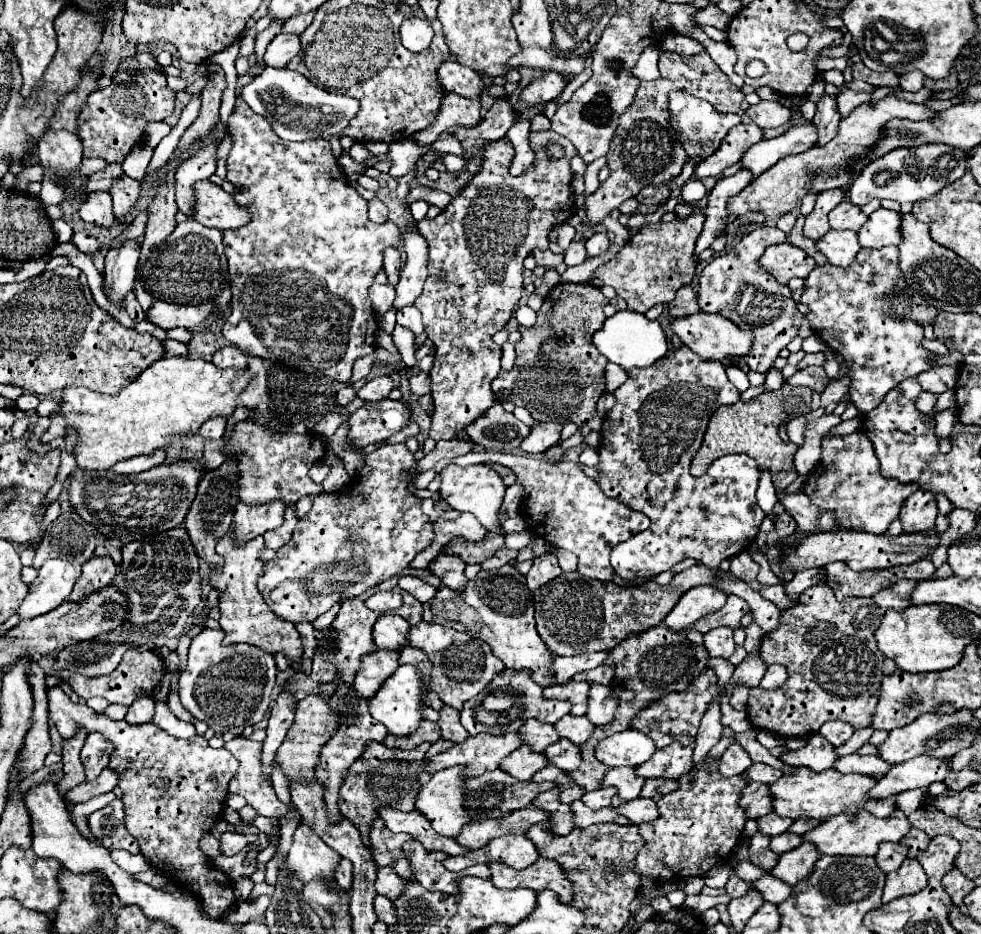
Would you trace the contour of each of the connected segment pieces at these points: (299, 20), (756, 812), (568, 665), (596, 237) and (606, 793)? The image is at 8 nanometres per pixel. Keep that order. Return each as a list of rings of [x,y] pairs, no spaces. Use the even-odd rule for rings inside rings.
[[[304,13],[304,15],[296,15],[296,17],[290,17],[286,23],[284,23],[284,33],[296,33],[300,35],[310,23],[312,23],[312,17],[314,13]]]
[[[750,781],[740,793],[740,807],[746,811],[746,819],[756,819],[772,811],[768,799],[768,785]]]
[[[606,651],[600,653],[584,653],[584,655],[574,655],[574,657],[556,657],[552,659],[552,673],[554,673],[554,683],[566,683],[570,681],[576,673],[594,669],[604,663]]]
[[[594,233],[588,241],[586,241],[586,249],[588,249],[588,255],[600,255],[608,249],[610,241],[604,233]]]
[[[602,787],[602,789],[596,789],[596,791],[588,791],[582,795],[582,803],[590,809],[602,809],[602,807],[608,807],[610,805],[610,799],[616,795],[616,789],[614,787]]]

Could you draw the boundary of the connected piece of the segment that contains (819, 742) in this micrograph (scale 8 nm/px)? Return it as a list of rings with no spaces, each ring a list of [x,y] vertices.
[[[814,733],[808,739],[806,747],[802,747],[798,751],[784,751],[778,759],[784,765],[808,767],[812,771],[824,771],[824,769],[830,769],[838,757],[836,757],[834,745],[830,745],[820,733]]]

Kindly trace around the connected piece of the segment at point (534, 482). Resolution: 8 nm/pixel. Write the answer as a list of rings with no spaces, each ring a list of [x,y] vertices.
[[[474,451],[474,453],[452,459],[441,459],[435,465],[435,471],[440,473],[444,467],[452,463],[467,467],[476,463],[488,463],[488,461],[504,465],[514,471],[516,483],[524,487],[522,511],[524,511],[528,529],[530,531],[534,529],[536,535],[544,537],[550,545],[576,553],[580,559],[578,573],[584,577],[610,581],[614,573],[610,567],[610,549],[618,545],[620,541],[626,541],[650,527],[650,519],[646,515],[640,515],[638,511],[624,507],[616,499],[608,499],[600,491],[598,483],[586,477],[580,471],[578,463],[572,463],[572,461],[550,463],[544,457],[534,457],[534,455],[510,455],[510,453],[492,453],[492,451],[476,453]]]

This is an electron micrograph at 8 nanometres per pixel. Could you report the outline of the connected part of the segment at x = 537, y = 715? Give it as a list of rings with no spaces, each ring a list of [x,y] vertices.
[[[502,671],[496,675],[486,693],[496,689],[508,691],[516,697],[518,705],[522,707],[522,719],[538,719],[542,723],[556,723],[566,713],[570,713],[570,703],[564,701],[550,701],[542,697],[542,687],[532,681],[528,671]]]

